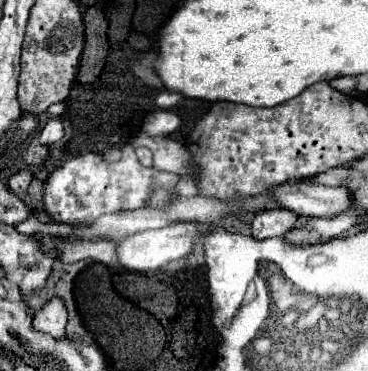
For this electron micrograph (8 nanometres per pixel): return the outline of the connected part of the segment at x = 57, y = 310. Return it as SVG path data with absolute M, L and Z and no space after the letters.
M53 297L49 299L33 317L33 325L37 331L49 333L51 337L63 337L67 325L67 309L63 299Z

